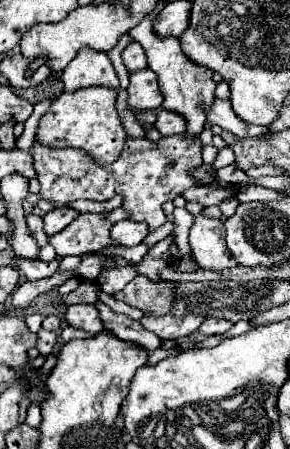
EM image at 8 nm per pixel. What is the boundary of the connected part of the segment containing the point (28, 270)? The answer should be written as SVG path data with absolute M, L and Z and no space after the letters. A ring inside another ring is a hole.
M54 259L52 261L36 260L36 262L28 262L28 260L18 260L18 270L28 278L28 280L38 280L38 278L46 278L52 276L58 268L59 261Z

